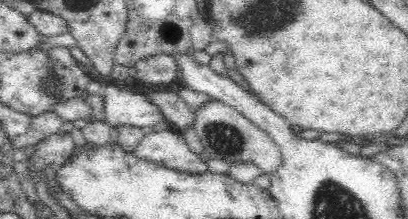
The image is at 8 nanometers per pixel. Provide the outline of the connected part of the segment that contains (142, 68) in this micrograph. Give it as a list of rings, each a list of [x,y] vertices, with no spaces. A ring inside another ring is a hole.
[[[157,55],[139,61],[136,68],[139,81],[151,85],[169,84],[180,75],[179,71],[182,71],[179,60],[173,55]]]

